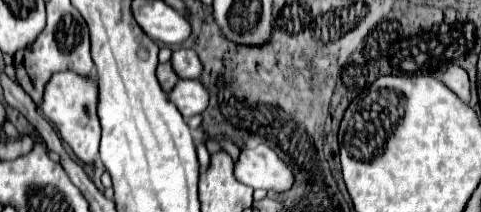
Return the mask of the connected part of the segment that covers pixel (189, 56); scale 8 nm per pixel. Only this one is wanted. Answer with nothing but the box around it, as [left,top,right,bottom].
[170,49,202,79]

